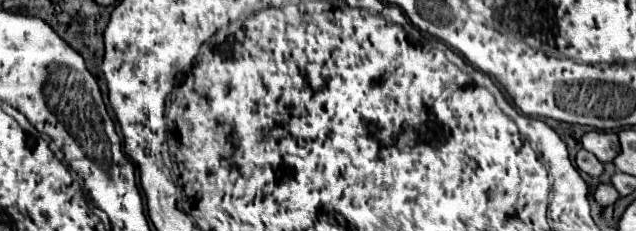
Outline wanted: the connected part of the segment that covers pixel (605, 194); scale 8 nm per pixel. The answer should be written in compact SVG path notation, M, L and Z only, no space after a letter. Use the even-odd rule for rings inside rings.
M600 183L598 189L596 189L596 193L594 193L594 199L596 199L602 207L614 205L614 203L618 201L618 197L620 197L620 193L616 193L610 183Z

